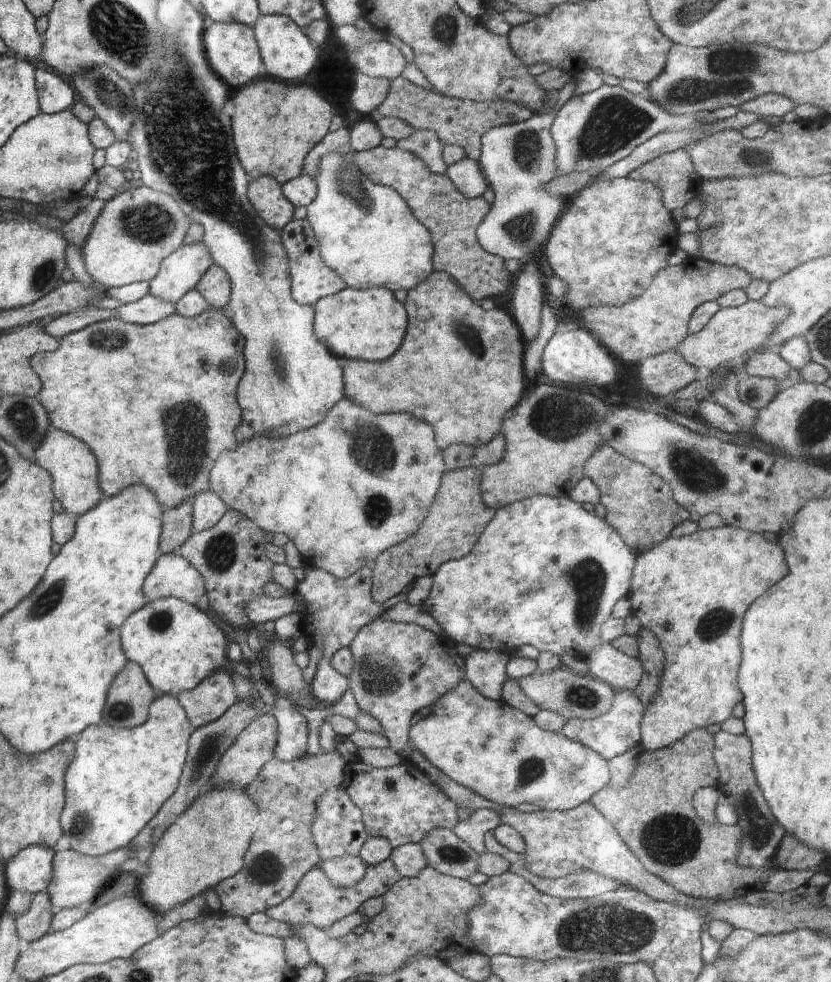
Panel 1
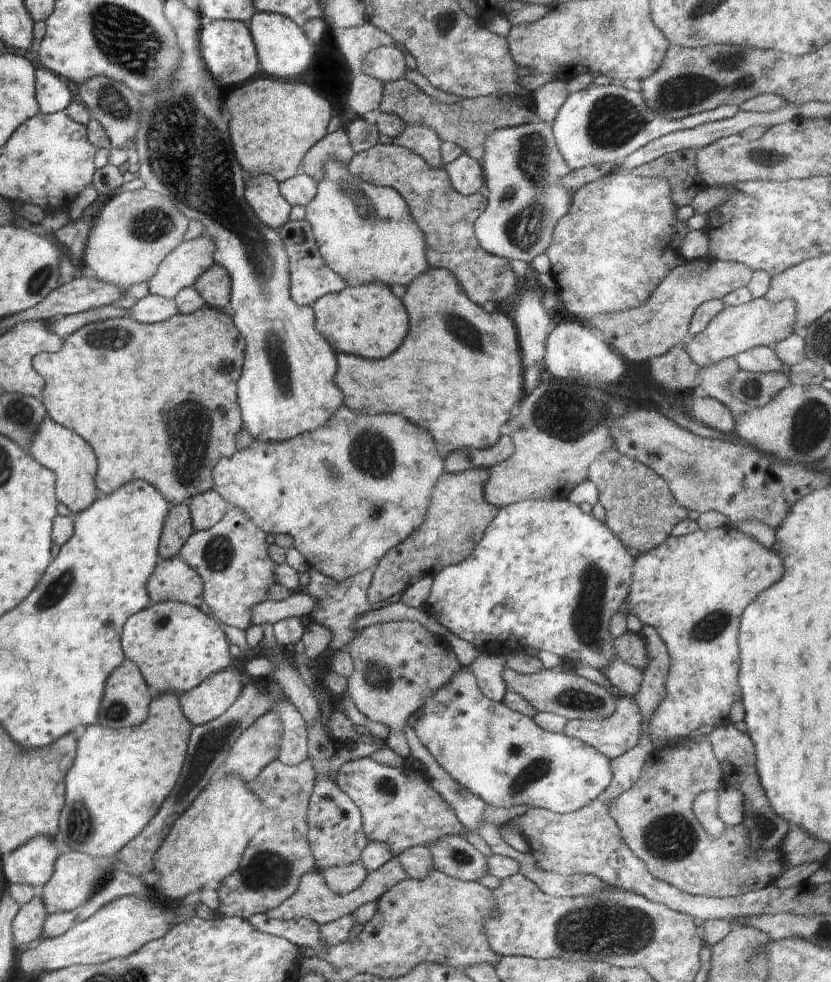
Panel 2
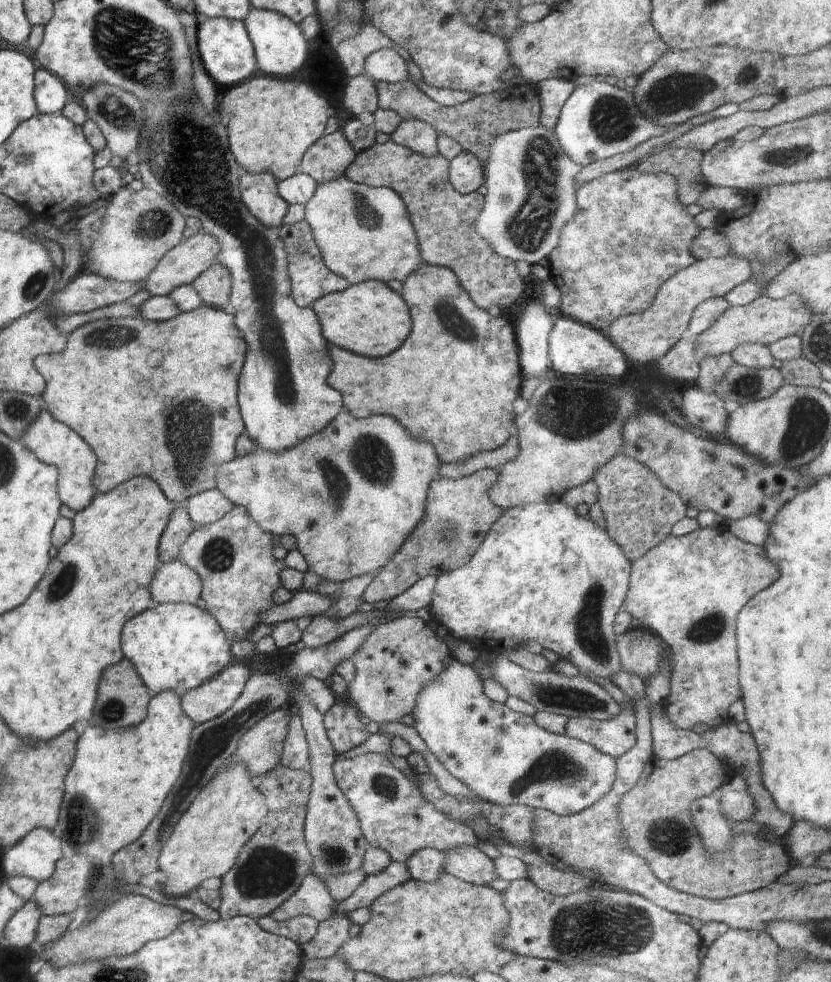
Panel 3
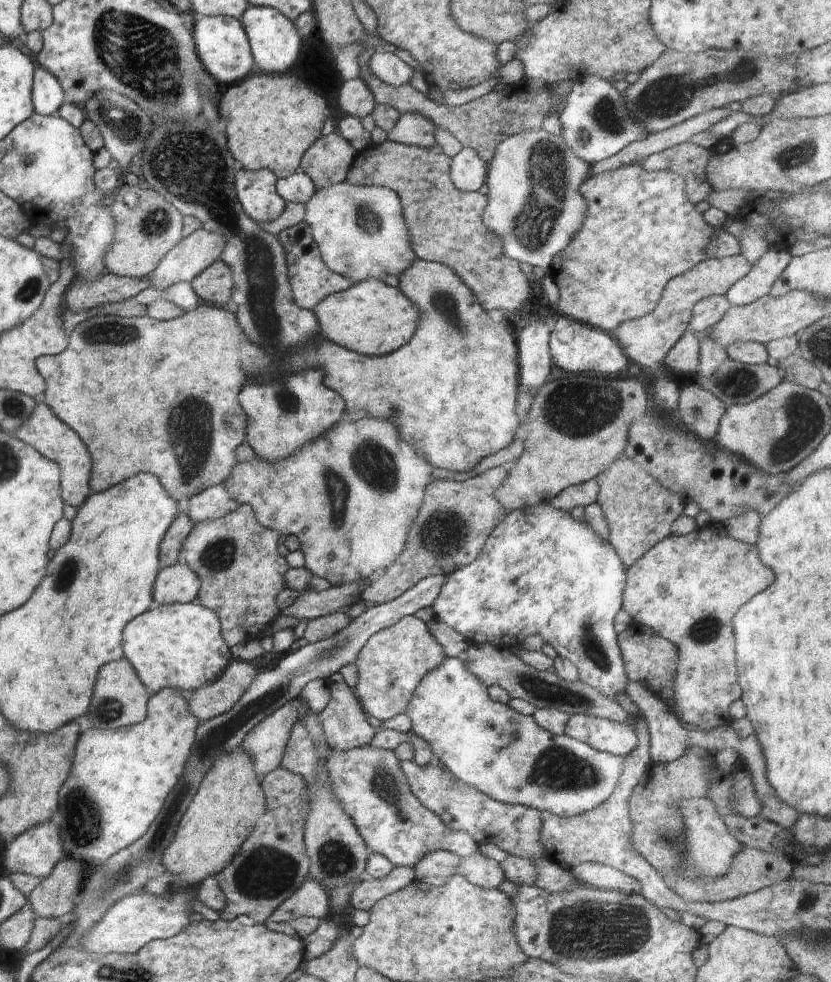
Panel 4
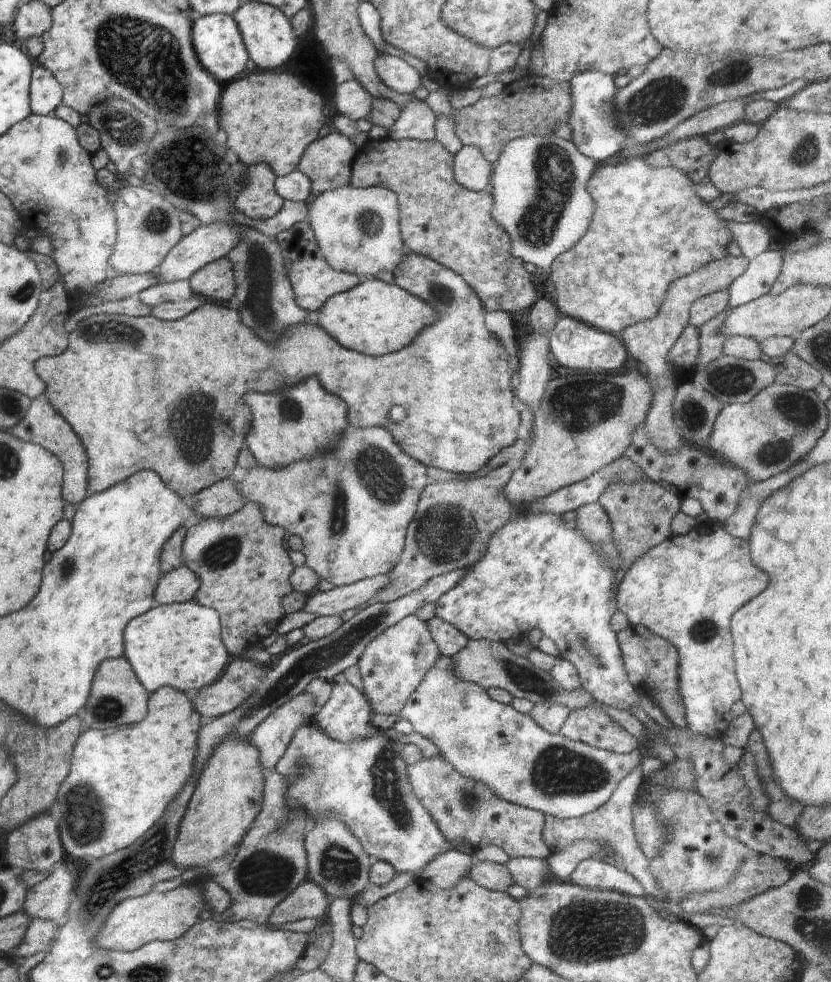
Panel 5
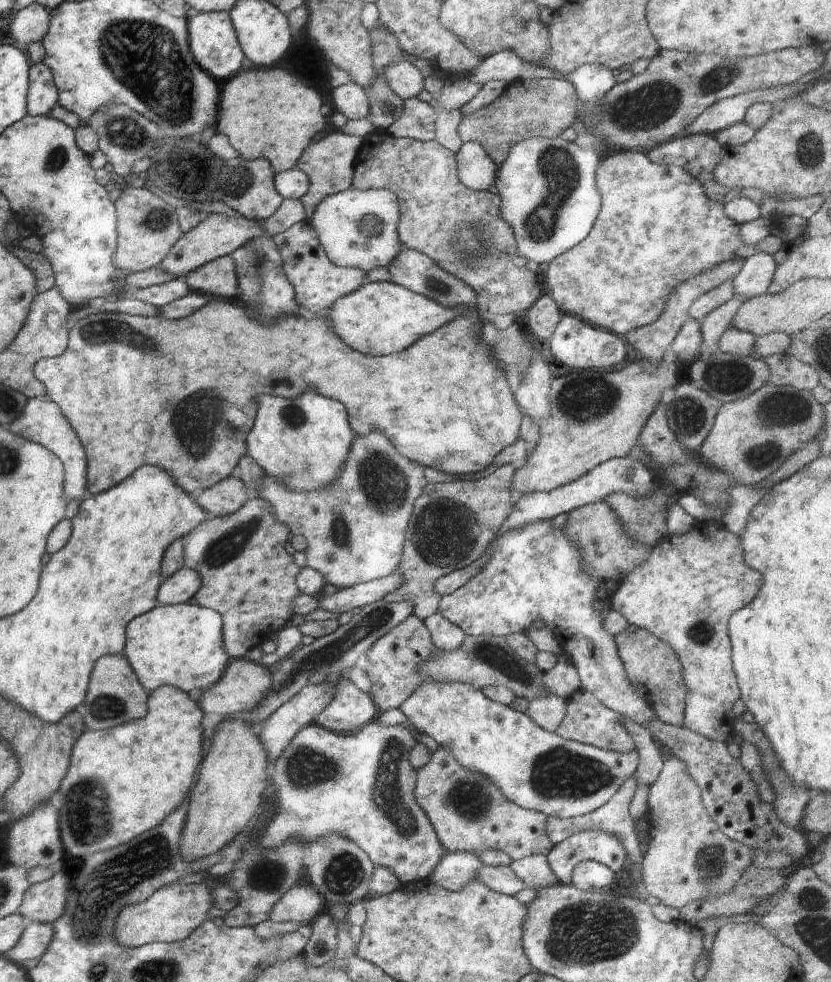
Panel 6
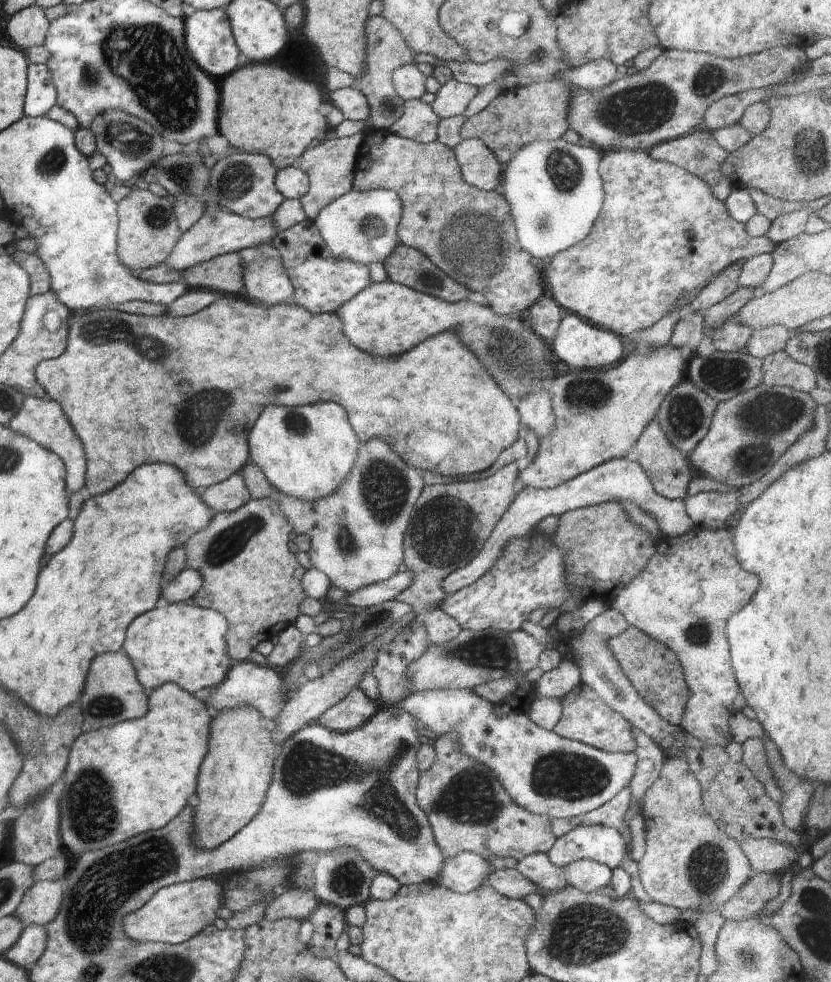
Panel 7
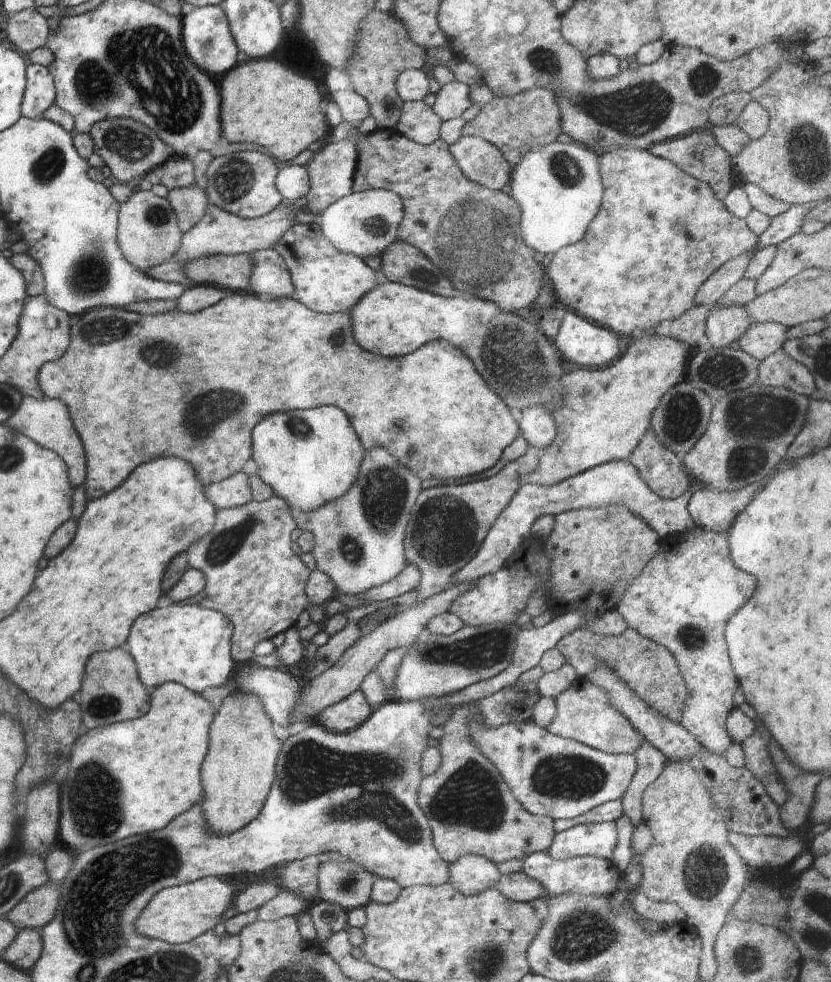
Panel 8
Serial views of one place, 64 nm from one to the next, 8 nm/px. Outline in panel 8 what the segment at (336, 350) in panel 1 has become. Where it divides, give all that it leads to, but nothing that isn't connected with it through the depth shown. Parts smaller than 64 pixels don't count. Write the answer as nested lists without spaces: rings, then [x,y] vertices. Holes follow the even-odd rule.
[[[385,280],[366,296],[362,296],[349,316],[352,320],[352,332],[356,344],[360,344],[368,352],[392,358],[392,356],[404,356],[408,352],[414,352],[416,348],[432,340],[446,340],[456,348],[460,348],[468,358],[472,358],[476,370],[484,376],[484,380],[488,380],[488,386],[492,386],[494,392],[500,392],[502,400],[512,408],[512,414],[518,416],[522,410],[540,404],[544,404],[546,410],[553,413],[556,408],[564,408],[562,404],[564,396],[560,386],[560,378],[564,374],[561,357],[554,348],[553,340],[550,342],[550,339],[538,330],[538,326],[528,314],[528,312],[523,314],[504,311],[500,305],[490,300],[464,297],[461,294],[444,298],[412,286]]]

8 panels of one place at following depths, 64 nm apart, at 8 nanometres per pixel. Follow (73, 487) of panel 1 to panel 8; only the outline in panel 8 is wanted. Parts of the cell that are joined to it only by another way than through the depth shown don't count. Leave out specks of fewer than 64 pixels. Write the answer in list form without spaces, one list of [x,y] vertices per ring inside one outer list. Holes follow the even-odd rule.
[[[23,396],[18,410],[10,419],[6,420],[5,424],[11,426],[16,432],[31,437],[33,441],[36,441],[36,444],[43,445],[46,449],[52,449],[58,456],[64,456],[64,462],[72,470],[72,476],[70,476],[72,485],[78,487],[84,482],[84,476],[86,476],[84,448],[82,448],[82,442],[70,422],[68,408],[64,406],[62,400],[48,398],[38,400],[36,397]]]

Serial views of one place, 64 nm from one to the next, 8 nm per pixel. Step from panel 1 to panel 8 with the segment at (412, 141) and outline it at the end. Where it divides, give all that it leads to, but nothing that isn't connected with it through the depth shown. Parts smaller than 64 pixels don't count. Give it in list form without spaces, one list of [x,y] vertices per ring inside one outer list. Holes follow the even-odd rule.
[[[406,101],[402,104],[400,120],[396,123],[394,132],[417,143],[428,145],[440,139],[442,121],[424,101]]]

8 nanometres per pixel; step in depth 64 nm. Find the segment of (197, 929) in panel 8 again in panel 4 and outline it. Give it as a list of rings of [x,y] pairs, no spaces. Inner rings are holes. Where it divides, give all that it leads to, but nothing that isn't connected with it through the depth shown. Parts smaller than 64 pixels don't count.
[[[170,890],[170,898],[154,896],[150,892],[138,892],[118,900],[105,916],[82,938],[80,944],[88,953],[108,955],[111,953],[128,955],[136,954],[152,940],[168,939],[181,932],[188,924],[188,901],[194,896],[184,891]]]

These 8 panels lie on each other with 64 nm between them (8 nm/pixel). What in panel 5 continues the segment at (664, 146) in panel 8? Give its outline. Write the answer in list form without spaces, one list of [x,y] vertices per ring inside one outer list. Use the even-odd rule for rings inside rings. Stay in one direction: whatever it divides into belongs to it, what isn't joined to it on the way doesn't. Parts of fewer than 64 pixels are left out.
[[[693,137],[656,150],[643,160],[650,167],[671,167],[680,170],[693,185],[696,197],[704,203],[719,198],[720,193],[710,181],[708,172],[712,160],[719,154],[718,148],[702,137]]]

